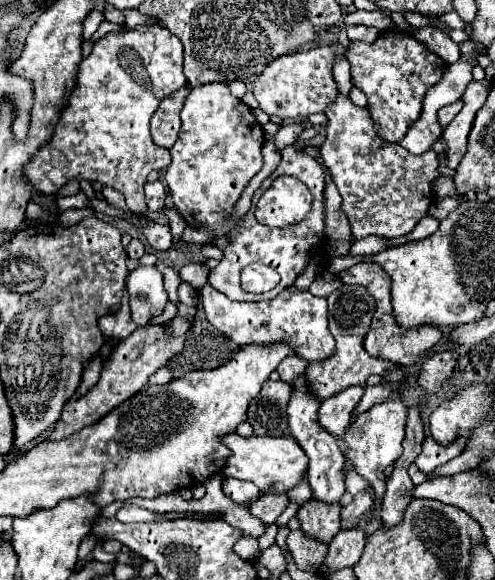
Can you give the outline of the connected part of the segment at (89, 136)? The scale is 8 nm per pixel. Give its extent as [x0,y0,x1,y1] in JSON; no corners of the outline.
[23,24,185,212]

